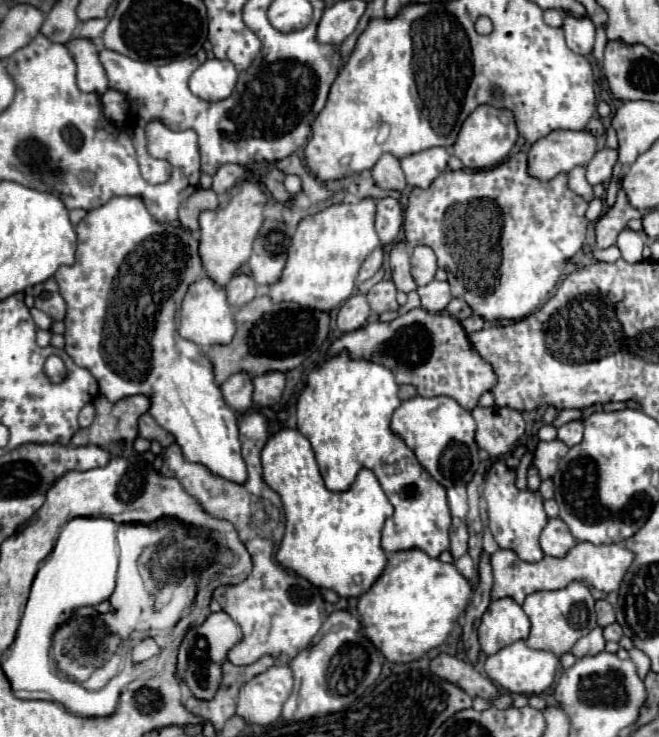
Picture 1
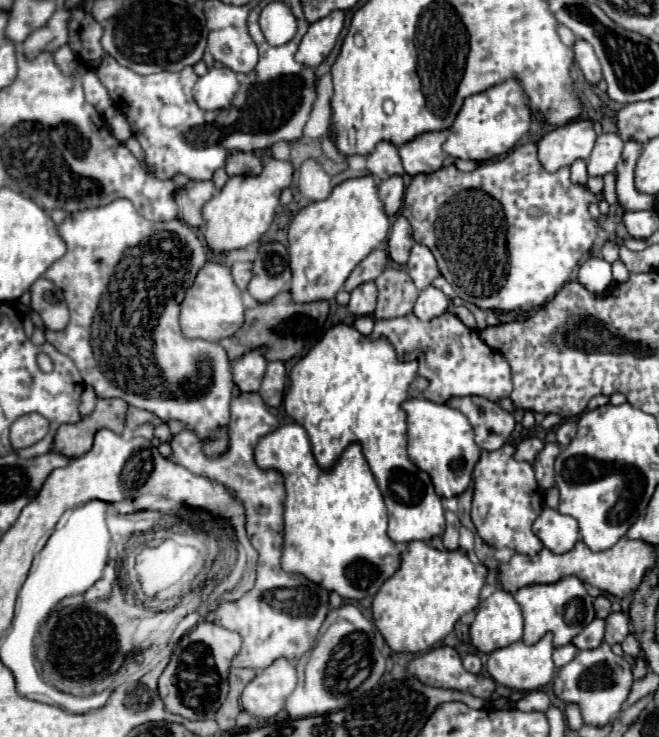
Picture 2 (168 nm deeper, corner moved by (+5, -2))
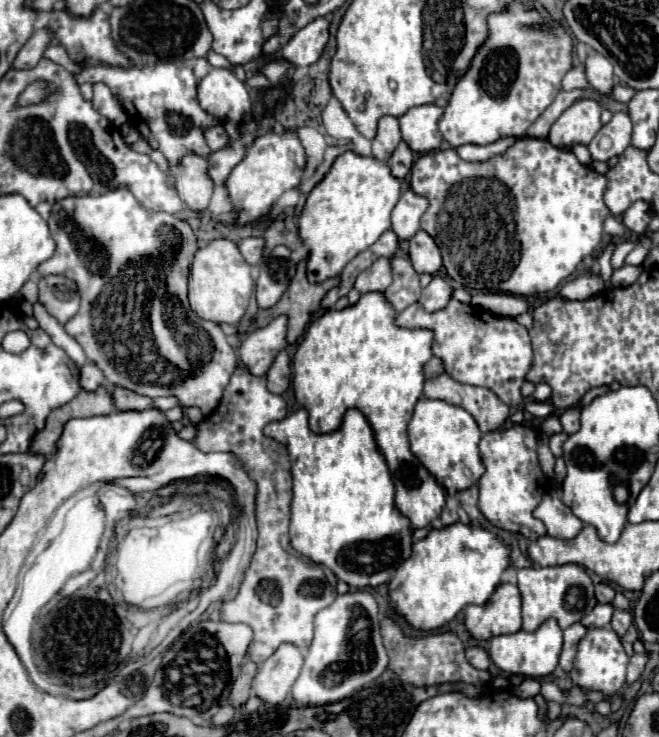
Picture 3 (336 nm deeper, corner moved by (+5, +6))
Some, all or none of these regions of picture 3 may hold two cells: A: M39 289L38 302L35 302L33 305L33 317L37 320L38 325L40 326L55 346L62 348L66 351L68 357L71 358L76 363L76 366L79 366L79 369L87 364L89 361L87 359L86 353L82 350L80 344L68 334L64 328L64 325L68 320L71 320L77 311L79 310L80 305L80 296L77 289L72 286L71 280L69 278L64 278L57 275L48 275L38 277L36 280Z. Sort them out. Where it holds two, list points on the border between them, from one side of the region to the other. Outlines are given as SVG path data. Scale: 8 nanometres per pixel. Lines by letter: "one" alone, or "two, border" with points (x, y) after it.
A: two, border (38, 302), (50, 313), (63, 325)

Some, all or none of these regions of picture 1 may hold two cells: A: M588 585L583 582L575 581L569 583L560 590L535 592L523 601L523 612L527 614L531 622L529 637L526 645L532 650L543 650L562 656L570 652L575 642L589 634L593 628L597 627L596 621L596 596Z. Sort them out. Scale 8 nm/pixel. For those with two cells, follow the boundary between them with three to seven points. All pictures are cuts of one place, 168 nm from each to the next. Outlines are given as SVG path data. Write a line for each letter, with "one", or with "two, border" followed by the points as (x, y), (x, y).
A: one

